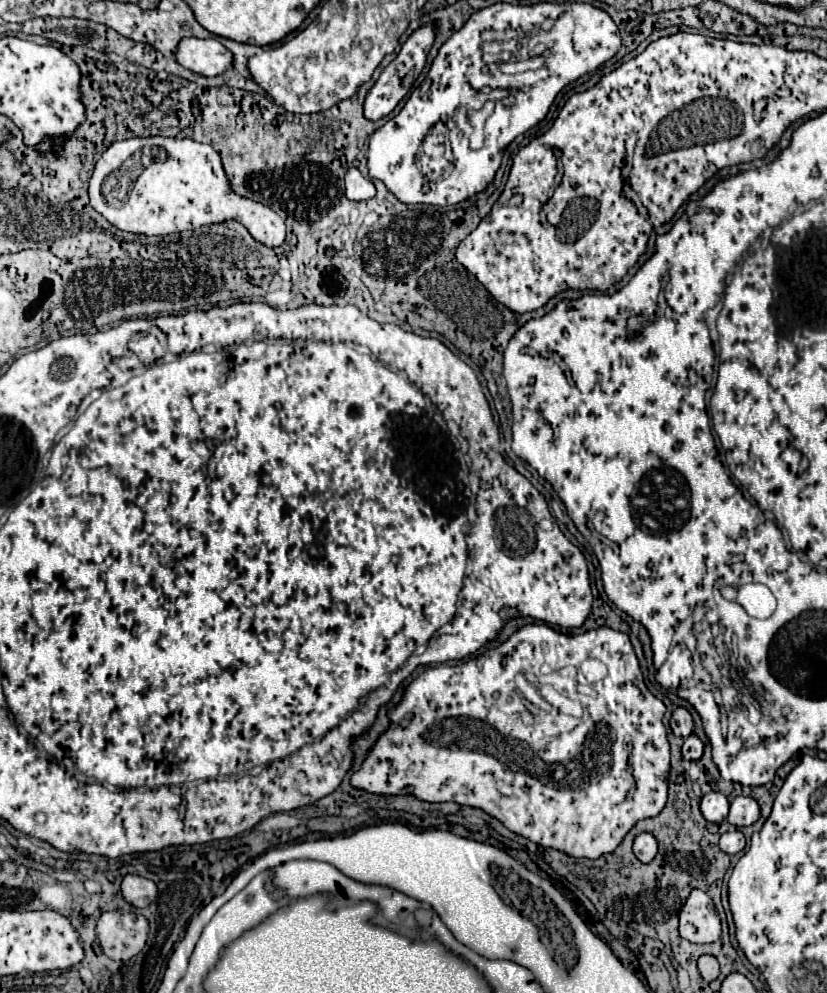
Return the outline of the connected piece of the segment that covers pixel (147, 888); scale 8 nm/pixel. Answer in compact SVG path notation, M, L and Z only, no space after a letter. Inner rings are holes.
M128 874L122 880L122 894L132 906L146 908L156 898L156 884L148 878Z

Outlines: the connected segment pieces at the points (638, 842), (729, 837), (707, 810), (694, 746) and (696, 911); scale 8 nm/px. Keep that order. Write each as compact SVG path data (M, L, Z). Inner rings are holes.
M640 834L640 836L636 836L636 840L634 840L634 854L644 864L652 862L652 858L658 854L656 838L652 834Z
M740 830L726 832L726 834L722 834L722 838L720 838L720 850L726 852L726 854L730 854L730 856L742 852L744 846L746 846L746 838L744 838L744 834L742 834Z
M710 792L702 796L700 810L708 822L722 822L728 816L728 808L730 808L730 802L720 792Z
M690 734L690 736L684 740L684 746L682 746L682 756L684 756L684 760L696 762L696 760L702 758L702 754L704 754L704 744L702 744L702 740L700 740L696 734Z
M694 890L680 912L680 936L694 944L712 944L720 934L722 924L714 902L702 890Z

